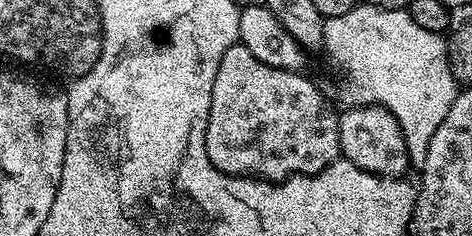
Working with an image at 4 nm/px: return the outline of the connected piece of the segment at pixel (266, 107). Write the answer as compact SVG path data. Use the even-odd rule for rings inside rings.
M242 43L234 44L228 50L224 50L224 58L220 58L220 66L216 70L216 82L212 82L212 94L210 95L210 121L206 131L206 153L212 162L221 172L226 172L230 176L244 176L253 174L258 178L265 178L271 182L281 182L287 176L315 176L320 170L324 170L333 162L339 159L340 149L338 147L338 117L337 111L330 109L330 104L326 101L326 96L309 80L302 76L301 71L289 72L276 66L268 66L252 54Z

